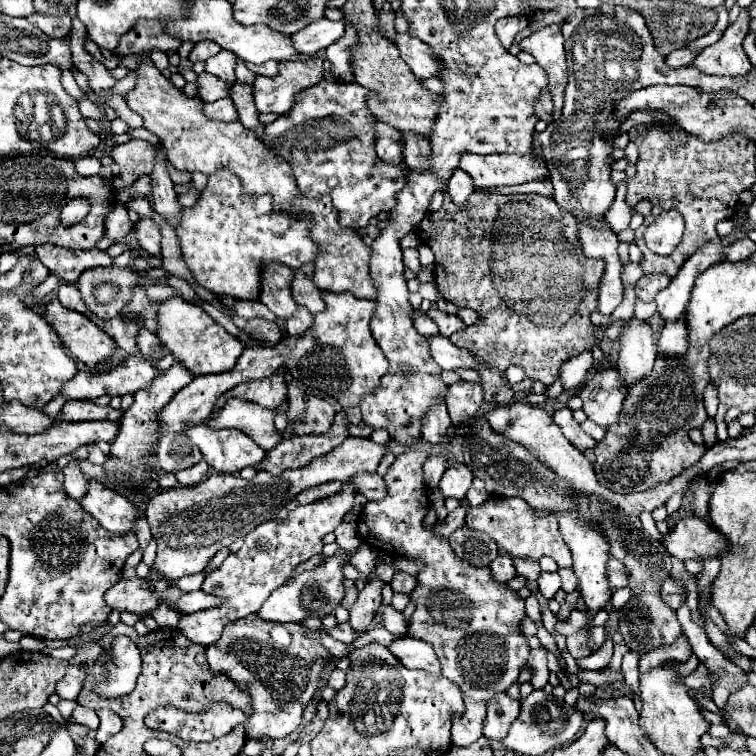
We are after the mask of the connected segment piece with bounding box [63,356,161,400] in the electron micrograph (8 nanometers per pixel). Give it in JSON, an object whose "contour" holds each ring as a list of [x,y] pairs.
{"contour":[[[129,356],[129,360],[125,360],[121,366],[109,372],[99,374],[77,372],[75,380],[69,380],[63,386],[63,396],[67,400],[91,400],[103,394],[109,396],[135,394],[137,390],[147,388],[159,374],[161,372],[147,364],[143,356]]]}

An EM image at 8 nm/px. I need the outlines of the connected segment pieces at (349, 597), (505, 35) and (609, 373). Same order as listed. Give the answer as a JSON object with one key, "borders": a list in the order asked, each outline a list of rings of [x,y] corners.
{"borders":[[[[345,579],[343,585],[345,588],[343,606],[345,606],[347,610],[351,610],[351,608],[353,608],[353,604],[355,604],[355,600],[357,600],[358,590],[356,588],[354,580]]],[[[509,16],[509,18],[501,18],[501,20],[495,24],[497,36],[499,36],[501,44],[503,44],[505,48],[509,48],[509,46],[513,44],[517,32],[521,32],[527,24],[529,24],[529,22],[527,22],[525,16],[515,16],[515,18]]],[[[615,368],[595,372],[593,378],[579,390],[587,418],[605,430],[615,426],[625,400],[625,392],[621,390],[623,384],[619,384],[619,374]]]]}

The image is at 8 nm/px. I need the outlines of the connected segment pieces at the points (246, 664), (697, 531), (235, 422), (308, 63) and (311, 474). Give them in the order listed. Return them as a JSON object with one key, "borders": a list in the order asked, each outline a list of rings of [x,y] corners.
{"borders":[[[[251,614],[245,618],[239,618],[231,624],[225,626],[221,638],[217,642],[213,642],[211,646],[207,646],[207,662],[211,668],[211,674],[225,674],[229,680],[237,682],[239,688],[243,688],[249,696],[251,696],[251,714],[245,716],[243,728],[247,738],[285,738],[293,732],[301,730],[301,714],[303,708],[309,704],[309,700],[315,696],[317,692],[317,676],[323,670],[323,666],[327,664],[327,656],[329,652],[325,650],[325,646],[319,640],[309,640],[305,638],[305,626],[303,624],[285,624],[285,628],[289,630],[293,642],[289,648],[275,648],[269,636],[271,630],[271,622],[261,620],[259,614]]],[[[687,516],[679,520],[669,534],[663,536],[663,546],[667,552],[679,560],[691,560],[691,558],[707,558],[717,556],[727,548],[727,540],[711,528],[705,520],[695,520],[693,516]]],[[[231,398],[223,406],[219,418],[209,420],[207,424],[211,424],[211,428],[237,428],[255,440],[255,444],[259,444],[263,450],[271,450],[281,440],[273,418],[275,412],[269,408]]],[[[321,58],[279,62],[277,76],[273,78],[257,76],[253,82],[257,110],[275,112],[275,114],[289,112],[293,104],[293,96],[299,90],[319,84],[321,80],[323,80],[323,60]]],[[[349,436],[339,448],[333,448],[333,452],[315,458],[303,468],[285,470],[279,476],[271,476],[265,470],[259,470],[251,480],[231,474],[213,474],[195,488],[161,490],[145,508],[145,518],[157,542],[157,560],[153,568],[167,580],[177,580],[183,574],[197,574],[221,548],[231,546],[237,538],[245,538],[257,524],[273,520],[277,510],[295,500],[299,492],[331,480],[347,482],[357,472],[375,472],[385,452],[387,446],[371,442],[371,438]]]]}

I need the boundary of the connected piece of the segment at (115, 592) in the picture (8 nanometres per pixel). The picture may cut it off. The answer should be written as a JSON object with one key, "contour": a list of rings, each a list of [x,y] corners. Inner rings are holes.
{"contour":[[[143,578],[119,580],[105,592],[105,602],[113,610],[133,614],[145,614],[159,604],[159,600],[155,600],[155,596],[151,594],[147,580]]]}

